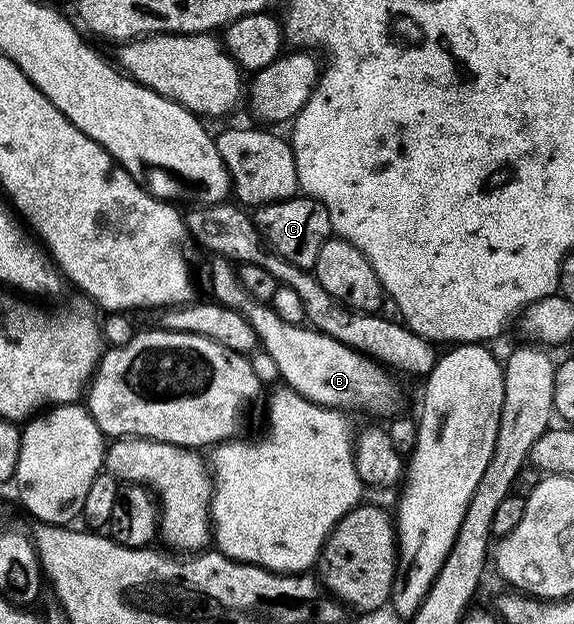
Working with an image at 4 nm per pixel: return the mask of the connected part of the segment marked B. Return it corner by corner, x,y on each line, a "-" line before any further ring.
213,258
213,263
208,267
208,283
212,286
211,298
224,308
237,311
253,327
259,339
259,346
262,351
270,355
271,360
278,365
279,378
283,386
289,391
297,391
306,401
317,403
320,407
331,407
333,409
343,409
345,412
370,411
374,415
386,415
385,417
395,417
401,414
400,406
404,403
403,395
396,389
395,385
388,380
389,372
381,369
371,358
361,354
354,348
347,347
334,337
327,336
315,329
312,325
301,325
282,321
278,313
274,313
271,305
260,303
240,283
240,272
227,258

